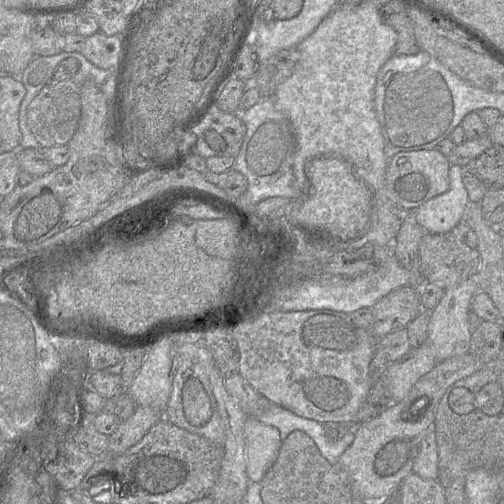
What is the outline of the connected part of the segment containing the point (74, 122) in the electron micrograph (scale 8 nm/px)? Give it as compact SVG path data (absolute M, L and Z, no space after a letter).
M52 78L27 109L27 123L40 148L67 145L78 128L80 116L80 87L75 85L71 79L59 81Z

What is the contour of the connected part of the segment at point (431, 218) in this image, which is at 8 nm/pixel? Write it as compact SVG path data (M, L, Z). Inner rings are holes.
M450 165L448 190L415 210L416 221L426 233L451 232L465 218L470 201L462 181L462 172L461 166Z

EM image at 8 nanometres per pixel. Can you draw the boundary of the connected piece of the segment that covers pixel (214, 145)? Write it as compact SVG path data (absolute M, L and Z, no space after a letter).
M213 106L192 132L196 137L193 153L206 159L213 156L236 157L246 133L243 121L232 112Z

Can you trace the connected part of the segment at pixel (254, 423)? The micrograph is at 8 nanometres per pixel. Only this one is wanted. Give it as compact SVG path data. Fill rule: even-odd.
M248 416L244 424L246 442L246 472L248 479L260 483L277 459L282 439L273 426Z

